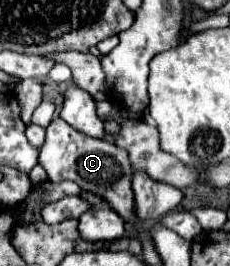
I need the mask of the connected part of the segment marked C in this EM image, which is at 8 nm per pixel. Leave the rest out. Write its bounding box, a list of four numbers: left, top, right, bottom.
[39,118,137,224]

